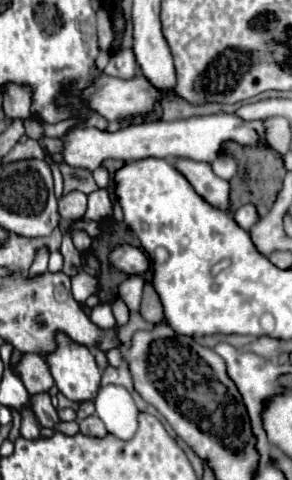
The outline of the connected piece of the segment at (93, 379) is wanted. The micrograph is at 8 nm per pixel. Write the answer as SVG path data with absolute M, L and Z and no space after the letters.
M56 333L56 349L44 355L56 387L72 401L92 401L100 387L100 369L88 347Z

